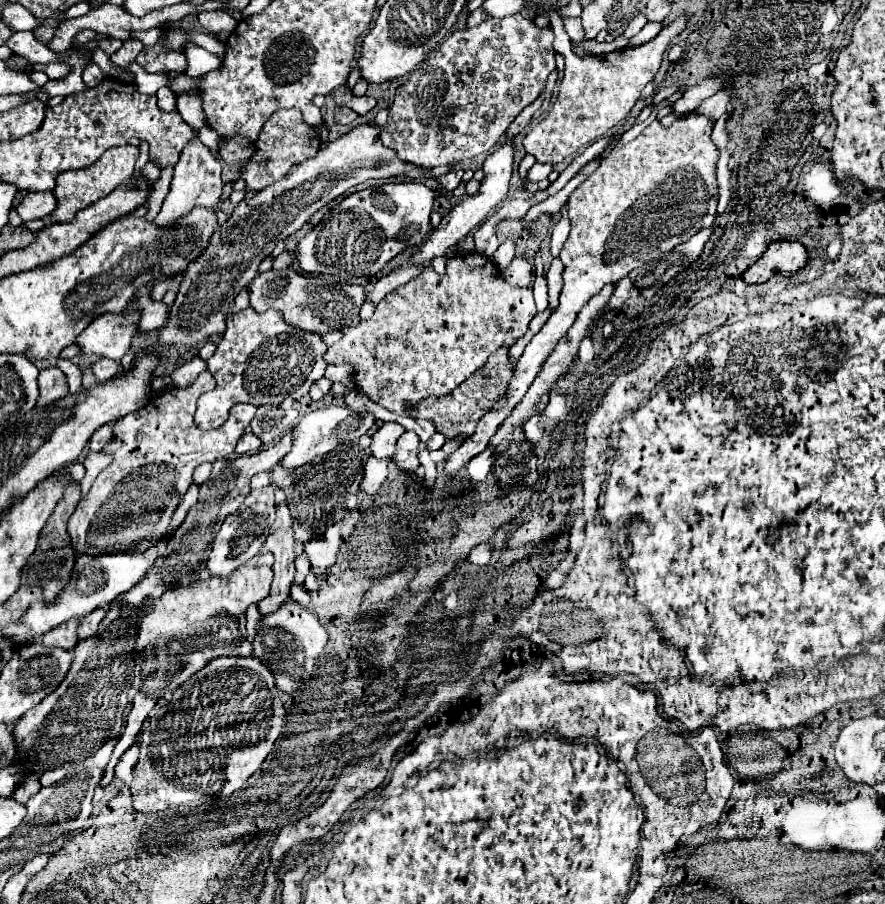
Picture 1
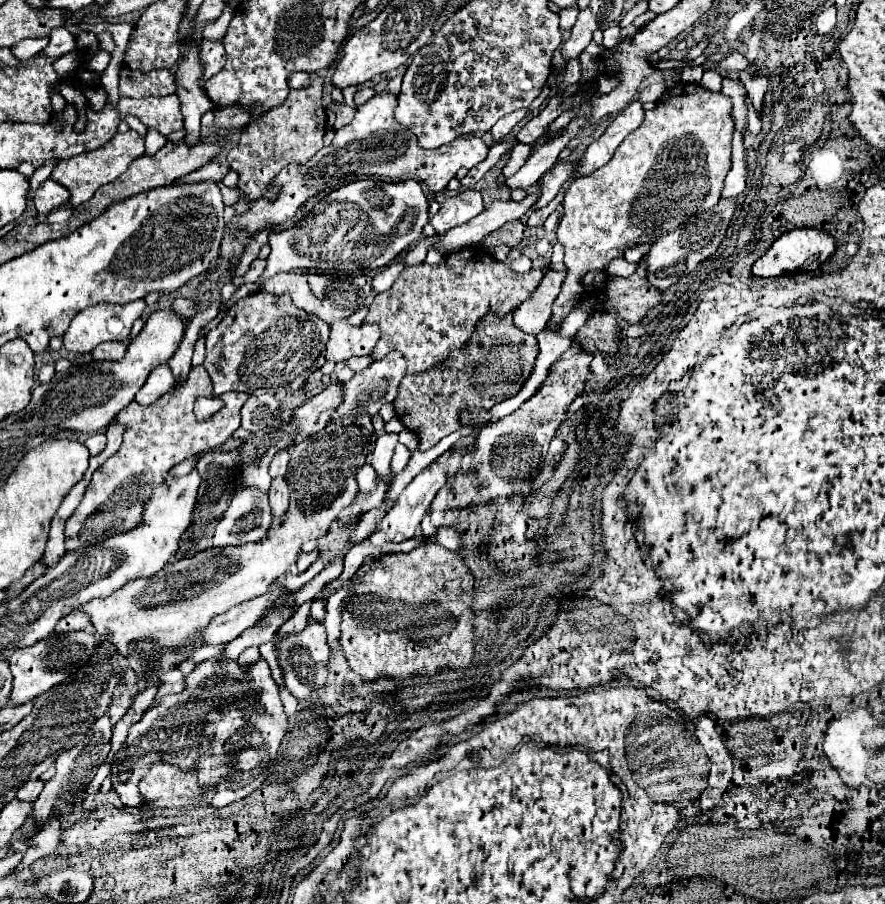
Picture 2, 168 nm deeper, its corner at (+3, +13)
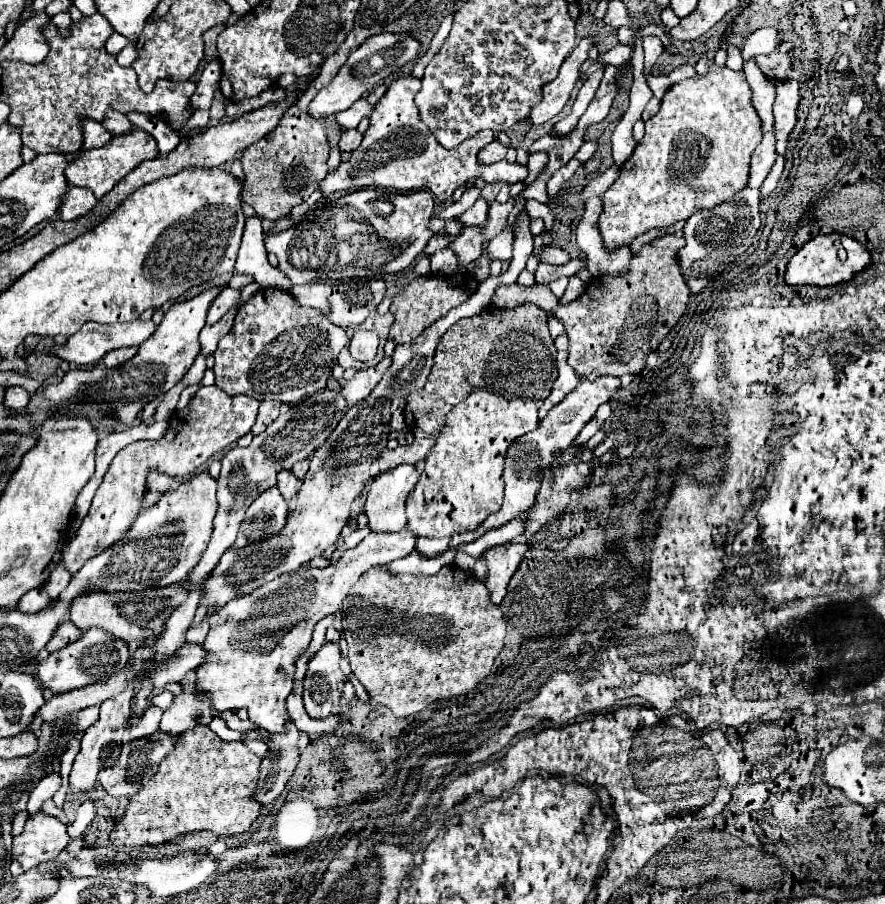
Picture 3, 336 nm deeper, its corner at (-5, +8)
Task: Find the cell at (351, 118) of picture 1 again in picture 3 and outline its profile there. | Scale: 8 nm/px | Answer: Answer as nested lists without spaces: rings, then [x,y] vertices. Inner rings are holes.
[[[351,128],[351,130],[345,130],[343,134],[341,134],[341,140],[339,140],[339,150],[341,152],[353,152],[353,150],[357,150],[357,146],[361,144],[361,134],[355,130],[355,128]]]

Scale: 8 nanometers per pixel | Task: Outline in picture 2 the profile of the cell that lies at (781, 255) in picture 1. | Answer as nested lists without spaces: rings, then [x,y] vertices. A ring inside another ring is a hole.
[[[793,229],[793,231],[785,231],[777,241],[773,241],[773,245],[767,249],[767,253],[753,263],[751,273],[759,275],[759,277],[777,277],[777,275],[783,275],[783,273],[799,271],[805,265],[809,269],[817,269],[833,253],[835,253],[835,241],[825,231],[817,231],[817,229]]]

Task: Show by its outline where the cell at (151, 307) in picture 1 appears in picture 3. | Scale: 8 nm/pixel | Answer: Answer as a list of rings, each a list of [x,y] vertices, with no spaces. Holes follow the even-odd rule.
[[[227,286],[223,294],[219,294],[219,298],[211,302],[211,308],[207,312],[207,324],[219,322],[233,306],[239,306],[239,290],[233,290]]]

